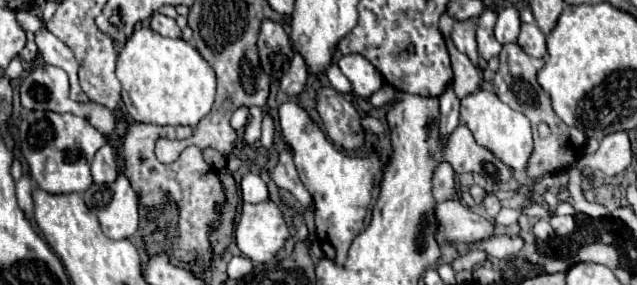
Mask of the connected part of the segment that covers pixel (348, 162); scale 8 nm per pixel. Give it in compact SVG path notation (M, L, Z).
M284 103L280 107L280 127L282 137L294 149L294 163L300 181L314 197L316 203L316 233L318 241L328 259L342 265L348 257L348 249L354 237L362 231L364 217L370 205L370 193L376 177L384 171L378 153L366 157L348 157L328 141L328 137L318 129L318 125L308 117L308 113L296 103Z

